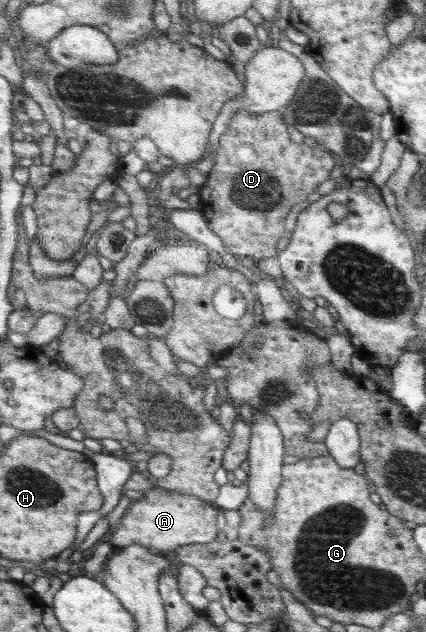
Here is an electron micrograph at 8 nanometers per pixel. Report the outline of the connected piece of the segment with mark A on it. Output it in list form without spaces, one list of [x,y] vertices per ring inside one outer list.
[[[154,486],[149,491],[144,491],[142,498],[122,515],[122,524],[116,530],[116,544],[112,551],[118,551],[120,545],[130,543],[144,545],[152,551],[157,549],[168,552],[185,544],[214,542],[220,532],[217,528],[217,513],[218,508],[209,501]]]

